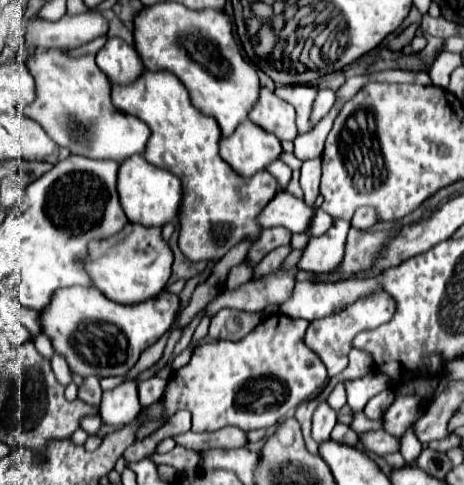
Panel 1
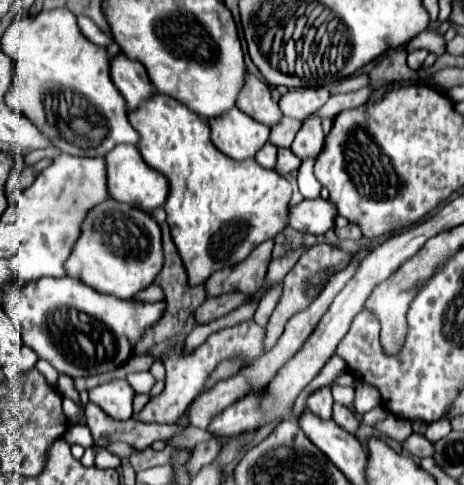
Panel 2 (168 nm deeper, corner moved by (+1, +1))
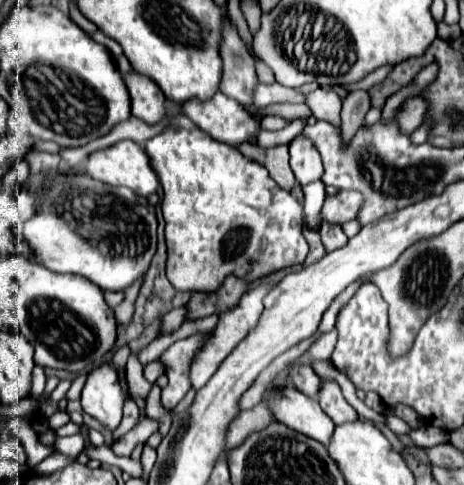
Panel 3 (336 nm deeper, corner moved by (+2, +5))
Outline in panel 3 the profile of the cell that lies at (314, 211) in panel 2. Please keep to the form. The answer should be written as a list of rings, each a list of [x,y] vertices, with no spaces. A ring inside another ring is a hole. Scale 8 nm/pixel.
[[[341,191],[337,195],[327,195],[321,211],[321,219],[341,225],[345,221],[357,219],[361,205],[363,205],[363,197],[361,193],[355,191]]]

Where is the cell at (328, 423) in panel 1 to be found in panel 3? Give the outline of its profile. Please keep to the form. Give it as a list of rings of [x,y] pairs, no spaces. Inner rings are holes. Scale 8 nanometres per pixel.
[[[301,365],[301,367],[293,369],[291,375],[289,375],[289,379],[291,379],[291,383],[293,383],[301,393],[305,393],[305,395],[309,395],[309,397],[317,397],[317,389],[319,389],[319,385],[321,385],[321,379],[315,375],[315,371],[313,371],[311,367]]]

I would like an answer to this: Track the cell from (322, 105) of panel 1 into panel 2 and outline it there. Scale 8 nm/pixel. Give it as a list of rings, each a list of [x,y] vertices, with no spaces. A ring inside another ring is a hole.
[[[312,113],[302,121],[300,131],[296,133],[296,139],[292,143],[292,151],[300,157],[318,157],[322,143],[324,143],[324,131],[322,131],[322,117]]]

